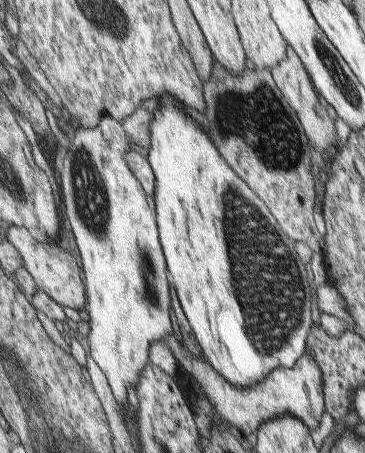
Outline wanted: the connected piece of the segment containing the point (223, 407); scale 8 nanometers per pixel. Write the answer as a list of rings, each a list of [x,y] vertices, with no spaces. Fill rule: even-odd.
[[[173,334],[163,342],[172,351],[181,370],[179,377],[183,378],[183,383],[187,383],[187,389],[190,392],[193,389],[188,388],[188,379],[191,378],[189,385],[192,385],[192,381],[198,385],[199,393],[207,399],[214,411],[219,413],[220,419],[236,427],[245,437],[253,433],[264,421],[287,414],[296,416],[309,429],[315,429],[319,425],[319,419],[324,411],[321,372],[317,369],[315,361],[309,357],[307,347],[305,353],[295,361],[291,369],[277,367],[255,385],[241,388],[229,383],[205,357],[195,357],[185,347],[185,343],[182,340],[178,341]]]

